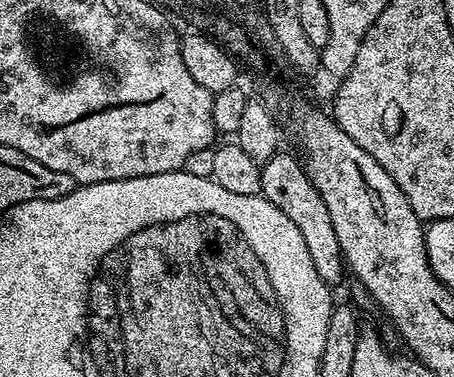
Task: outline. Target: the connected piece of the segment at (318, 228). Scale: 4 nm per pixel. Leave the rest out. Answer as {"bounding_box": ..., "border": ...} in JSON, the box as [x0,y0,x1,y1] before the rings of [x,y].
{"bounding_box":[260,151,346,287],"border":[[[287,151],[278,152],[269,161],[261,164],[260,174],[262,175],[260,191],[263,197],[270,203],[274,203],[274,207],[278,207],[278,211],[290,215],[294,227],[298,227],[298,231],[302,234],[302,239],[306,243],[306,248],[310,251],[310,259],[314,263],[314,271],[318,271],[318,275],[322,275],[322,279],[329,287],[336,287],[336,284],[343,277],[346,277],[344,256],[341,255],[338,247],[338,235],[334,235],[334,223],[330,223],[330,211],[326,211],[326,203],[322,203],[322,195],[314,187],[311,179],[308,178],[308,172],[304,169],[301,158],[296,155],[291,157]]]}

